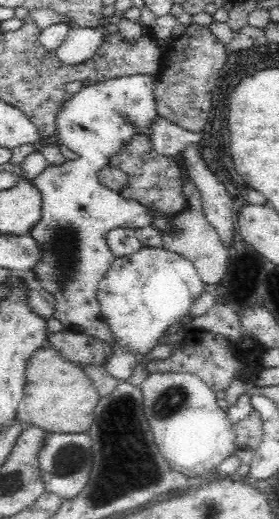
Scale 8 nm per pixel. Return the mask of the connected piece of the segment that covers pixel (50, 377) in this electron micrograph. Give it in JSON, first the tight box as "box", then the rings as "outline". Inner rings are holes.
{"box":[17,345,101,434],"outline":[[[45,345],[30,356],[25,369],[25,395],[18,407],[17,422],[23,428],[40,427],[48,434],[87,433],[101,401],[91,379],[80,365],[64,359],[56,348]]]}

